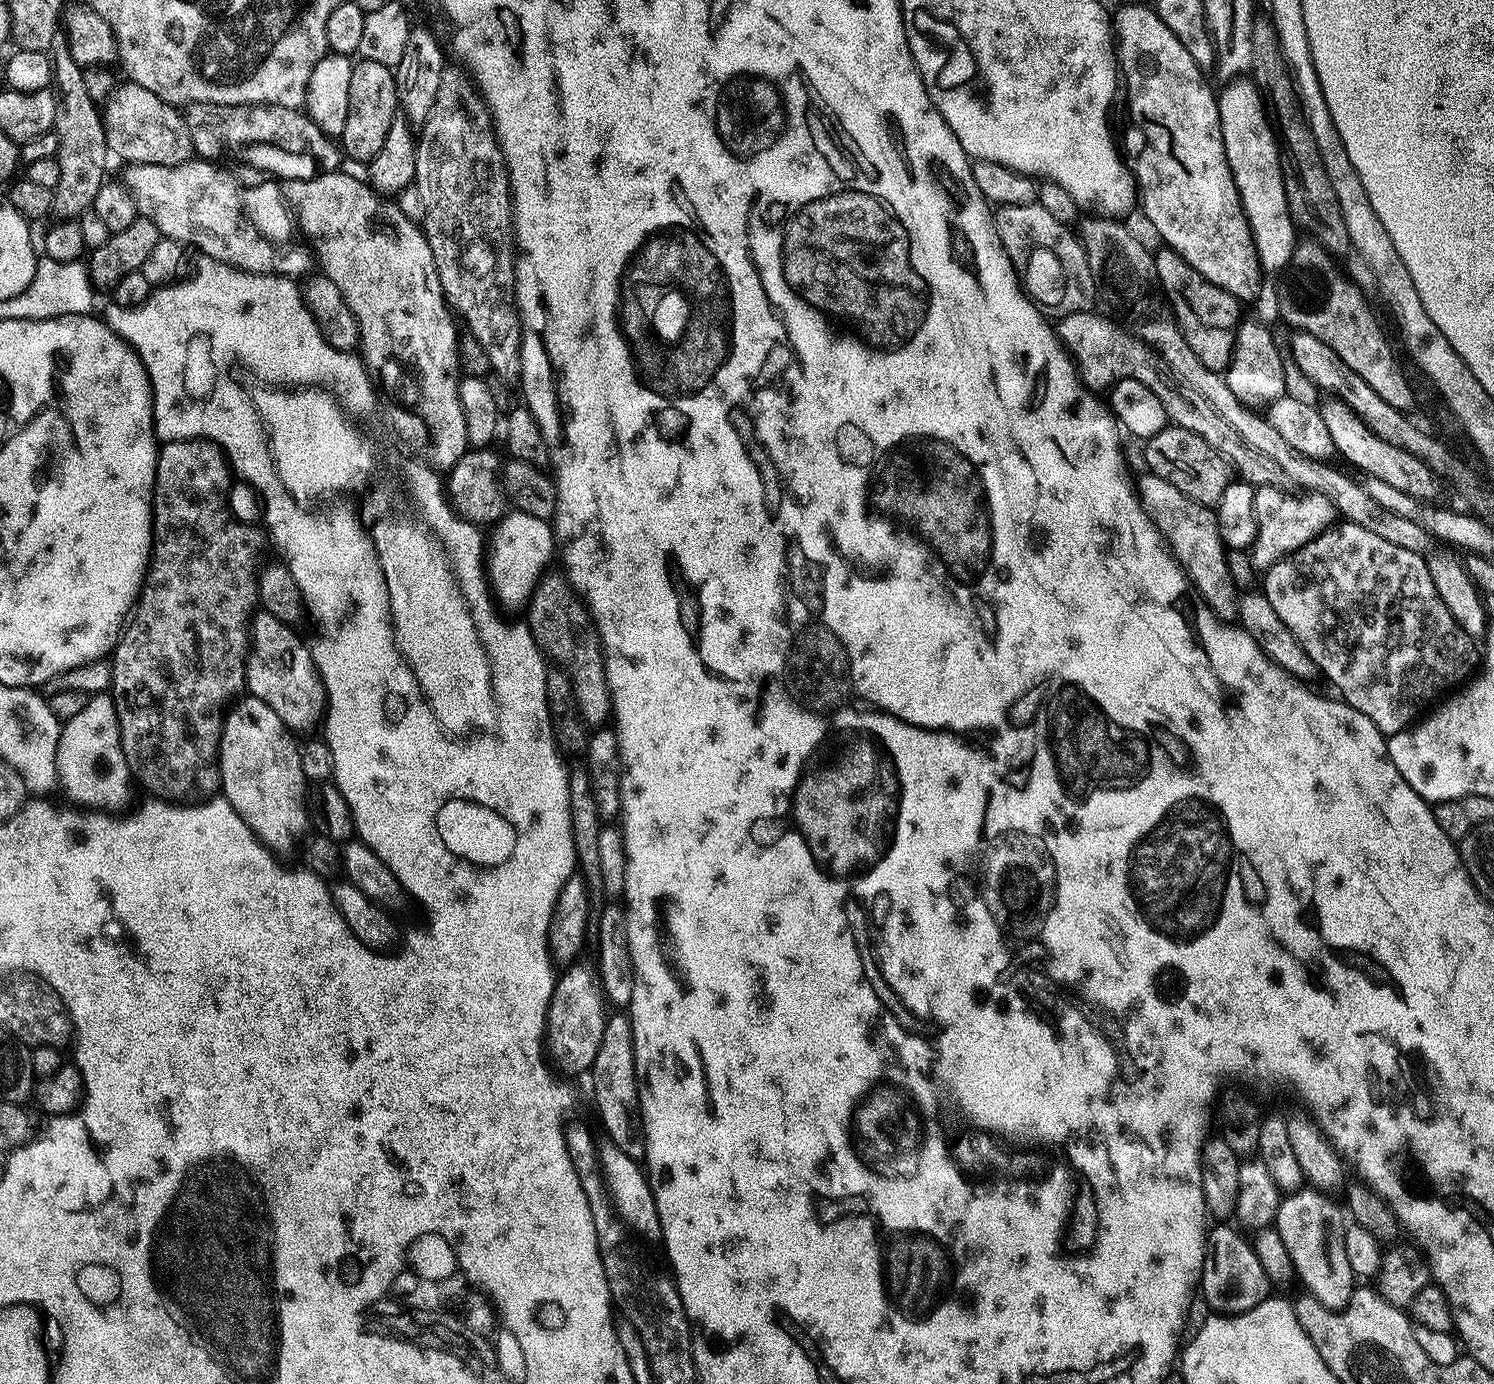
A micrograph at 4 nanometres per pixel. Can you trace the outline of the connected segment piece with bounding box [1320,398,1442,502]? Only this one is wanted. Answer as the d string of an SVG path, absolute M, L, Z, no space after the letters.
M1328 398L1325 400L1320 408L1320 413L1322 422L1326 422L1326 430L1330 430L1332 447L1337 453L1341 452L1360 471L1360 474L1379 478L1381 482L1386 482L1388 485L1402 490L1402 494L1410 494L1410 498L1418 498L1425 502L1439 501L1436 499L1440 496L1442 480L1423 461L1414 454L1399 449L1372 433L1365 422L1339 399Z

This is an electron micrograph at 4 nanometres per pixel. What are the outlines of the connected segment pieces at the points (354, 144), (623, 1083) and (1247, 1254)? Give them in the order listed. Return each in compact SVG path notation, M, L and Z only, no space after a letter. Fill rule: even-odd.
M357 59L350 74L350 110L346 114L346 130L339 136L342 152L349 160L373 160L382 150L382 142L390 130L390 122L398 115L396 77L393 69L382 62Z
M609 1015L606 1022L606 1030L602 1030L602 1046L598 1046L598 1054L594 1058L590 1069L592 1076L592 1096L596 1099L596 1112L600 1115L600 1124L604 1132L609 1136L611 1147L626 1153L630 1158L638 1162L644 1158L644 1130L640 1119L640 1095L636 1085L636 1067L634 1066L634 1034L632 1022L627 1015Z
M1224 1222L1217 1223L1217 1228L1209 1227L1204 1242L1204 1265L1200 1275L1199 1291L1204 1291L1204 1300L1209 1309L1220 1314L1235 1314L1251 1308L1259 1308L1269 1299L1270 1281L1262 1262L1252 1249L1251 1243L1243 1240L1238 1233Z

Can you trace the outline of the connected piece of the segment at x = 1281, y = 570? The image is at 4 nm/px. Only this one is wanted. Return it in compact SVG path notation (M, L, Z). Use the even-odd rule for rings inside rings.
M1340 522L1325 529L1296 552L1289 552L1286 558L1282 558L1273 568L1269 568L1267 572L1263 573L1262 580L1264 580L1264 585L1262 585L1264 597L1268 599L1270 606L1274 606L1274 614L1278 614L1278 618L1282 618L1282 622L1286 622L1286 630L1290 630L1290 634L1294 634L1298 646L1302 646L1304 653L1316 663L1319 675L1321 677L1324 675L1340 691L1337 692L1339 699L1354 710L1366 714L1366 718L1370 718L1370 722L1374 722L1374 726L1378 726L1378 730L1382 733L1400 732L1403 728L1409 727L1421 715L1420 708L1427 709L1429 707L1427 704L1431 700L1439 701L1445 693L1463 685L1477 671L1478 654L1476 658L1475 646L1477 643L1473 637L1466 635L1460 629L1454 614L1450 614L1446 602L1442 602L1442 598L1434 586L1434 578L1430 578L1428 560L1414 550L1402 550L1402 546L1394 546L1390 542L1378 538L1378 534L1374 534L1370 530L1362 530L1362 526Z

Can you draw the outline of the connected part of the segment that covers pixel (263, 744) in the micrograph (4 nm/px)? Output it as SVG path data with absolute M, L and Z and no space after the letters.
M251 694L241 695L225 711L224 722L220 725L218 763L222 795L230 802L230 806L234 806L234 810L238 810L240 823L245 824L248 831L259 838L261 845L267 847L269 844L272 848L288 848L292 844L292 832L300 832L304 826L306 828L305 803L302 801L306 781L302 774L300 750L297 741L292 741L292 736L293 733L282 722L282 718L278 718L278 714L274 714L274 710L270 710L262 698Z

